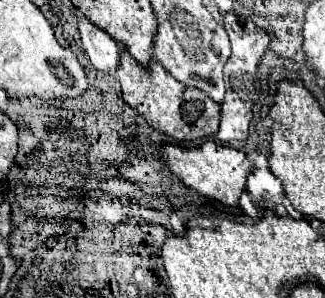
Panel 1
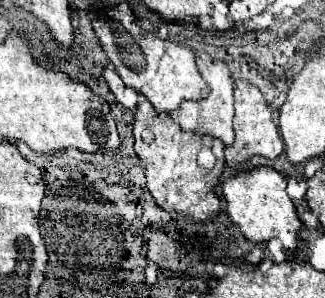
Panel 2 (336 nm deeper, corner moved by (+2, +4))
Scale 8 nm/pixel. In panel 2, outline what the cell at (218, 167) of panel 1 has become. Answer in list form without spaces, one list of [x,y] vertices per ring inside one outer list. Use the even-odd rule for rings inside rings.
[[[254,166],[250,170],[244,170],[244,172],[238,172],[236,176],[230,176],[222,182],[222,196],[226,200],[226,212],[230,216],[230,220],[242,230],[242,234],[252,240],[252,242],[268,242],[270,238],[278,238],[284,248],[288,250],[294,250],[298,246],[298,230],[302,226],[298,214],[296,214],[296,208],[292,204],[292,200],[288,198],[286,194],[286,178],[276,172],[274,168],[270,166]]]

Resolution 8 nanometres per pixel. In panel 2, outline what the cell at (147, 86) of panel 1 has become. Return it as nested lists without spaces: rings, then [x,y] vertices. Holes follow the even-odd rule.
[[[148,100],[140,102],[134,112],[134,150],[140,156],[148,190],[156,204],[166,210],[178,210],[188,214],[192,220],[210,220],[220,210],[220,200],[214,194],[214,186],[224,170],[222,140],[200,132],[186,132],[172,120],[170,114],[158,114]]]

